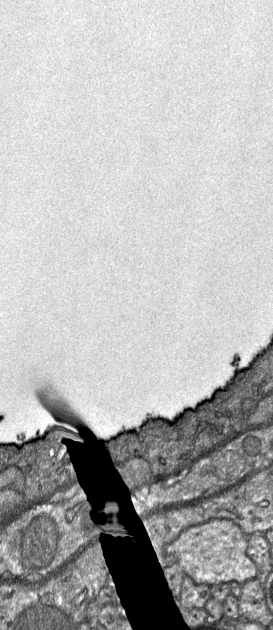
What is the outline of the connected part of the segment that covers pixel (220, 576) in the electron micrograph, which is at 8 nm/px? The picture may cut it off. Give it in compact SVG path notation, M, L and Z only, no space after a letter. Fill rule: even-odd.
M211 519L205 523L190 526L184 529L177 539L166 547L166 557L175 559L182 575L186 575L196 584L209 586L219 583L236 581L245 582L257 578L257 567L247 555L248 536L242 529L229 519Z

